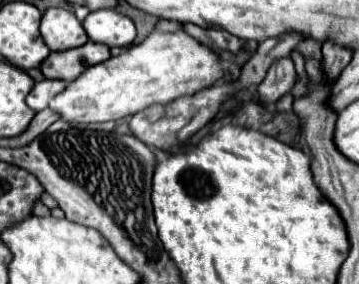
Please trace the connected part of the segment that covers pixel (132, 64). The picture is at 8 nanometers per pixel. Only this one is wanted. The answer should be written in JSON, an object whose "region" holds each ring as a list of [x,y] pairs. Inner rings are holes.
{"region":[[[152,31],[142,43],[130,45],[126,51],[122,51],[118,57],[110,57],[108,61],[94,65],[92,69],[86,69],[78,79],[70,81],[64,93],[58,93],[50,109],[58,111],[62,119],[70,123],[100,123],[100,121],[116,121],[124,117],[132,117],[138,111],[148,109],[156,103],[170,103],[184,95],[194,95],[210,85],[214,85],[218,79],[224,77],[220,59],[206,47],[200,45],[194,37],[186,35],[184,31],[164,33],[164,31]]]}

